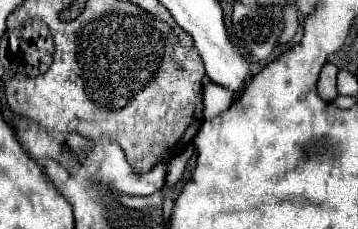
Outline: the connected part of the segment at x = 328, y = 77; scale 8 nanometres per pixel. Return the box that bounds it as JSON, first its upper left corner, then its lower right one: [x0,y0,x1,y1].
[318,62,338,100]

